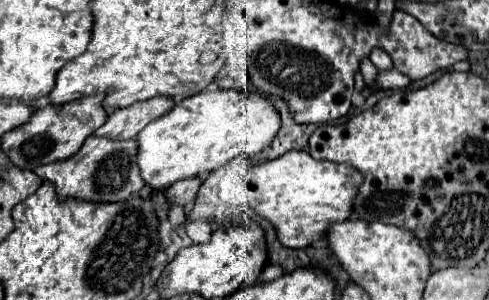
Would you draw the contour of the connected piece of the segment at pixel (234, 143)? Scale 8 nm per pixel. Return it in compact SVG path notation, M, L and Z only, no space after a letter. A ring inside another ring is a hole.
M212 89L192 95L138 133L136 163L140 167L140 177L154 191L164 191L180 179L206 177L238 155L260 153L274 139L278 129L278 113L270 101L258 93L246 97L232 89Z

